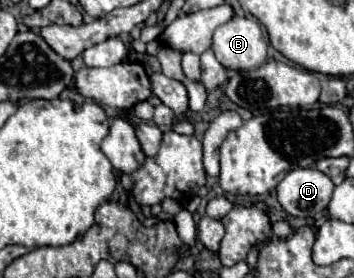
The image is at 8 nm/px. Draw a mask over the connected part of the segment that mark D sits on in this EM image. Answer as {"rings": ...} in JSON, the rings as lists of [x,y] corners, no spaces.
{"rings":[[[291,169],[277,185],[281,207],[293,217],[313,217],[323,211],[333,195],[333,181],[317,169]]]}

